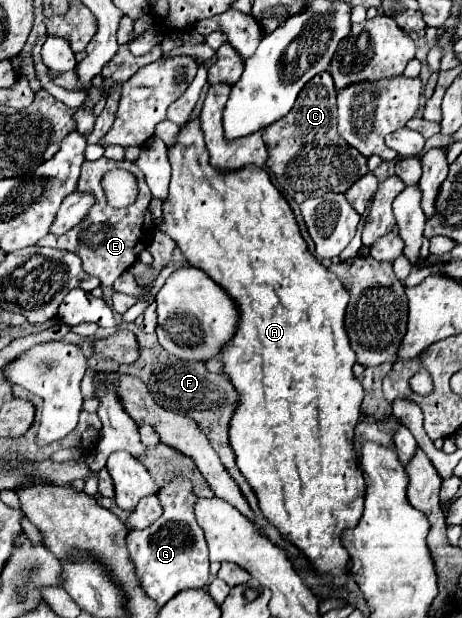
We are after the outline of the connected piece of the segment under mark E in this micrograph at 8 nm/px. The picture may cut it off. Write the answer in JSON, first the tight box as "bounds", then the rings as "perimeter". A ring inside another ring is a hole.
{"bounds":[38,159,154,286],"perimeter":[[[98,159],[98,161],[84,161],[82,165],[82,173],[80,173],[80,181],[78,181],[78,189],[84,191],[92,191],[96,195],[96,205],[88,211],[88,217],[84,217],[84,221],[80,221],[80,225],[76,225],[76,229],[70,229],[68,233],[54,237],[48,235],[44,237],[44,241],[40,241],[38,245],[42,247],[58,247],[64,251],[72,251],[82,259],[82,267],[86,273],[94,275],[100,279],[103,286],[112,286],[114,281],[134,265],[134,261],[138,259],[138,253],[142,249],[146,249],[152,241],[152,233],[154,233],[154,223],[148,217],[148,203],[152,199],[152,193],[146,185],[144,173],[132,163],[132,161],[112,161],[112,159]],[[120,167],[126,169],[130,173],[134,173],[134,177],[138,179],[138,199],[134,205],[126,207],[126,209],[114,209],[106,203],[106,193],[102,189],[102,177],[106,171]]]}

